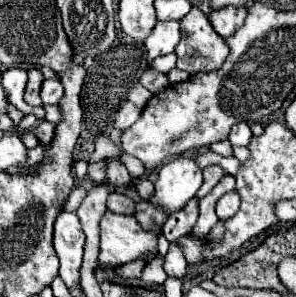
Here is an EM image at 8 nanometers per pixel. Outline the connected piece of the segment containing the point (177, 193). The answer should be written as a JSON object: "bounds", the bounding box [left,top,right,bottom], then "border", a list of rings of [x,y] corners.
{"bounds":[154,156,203,214],"border":[[[176,156],[166,162],[156,180],[154,204],[162,206],[168,214],[186,206],[190,198],[194,198],[196,190],[202,186],[203,172],[194,156]]]}

